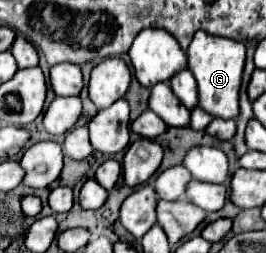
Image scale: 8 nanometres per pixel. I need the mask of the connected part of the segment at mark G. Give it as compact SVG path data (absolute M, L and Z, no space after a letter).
M200 30L194 34L194 40L186 54L188 54L188 68L192 70L198 82L200 108L216 118L224 118L224 120L238 118L240 114L238 98L240 98L240 84L242 84L242 72L244 72L244 60L246 60L244 44L230 38L212 36Z

